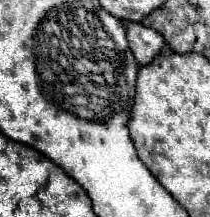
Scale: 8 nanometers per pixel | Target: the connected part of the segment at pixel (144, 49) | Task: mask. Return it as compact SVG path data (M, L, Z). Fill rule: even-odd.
M127 24L127 40L133 56L141 66L153 62L153 58L165 50L163 36L143 24Z

